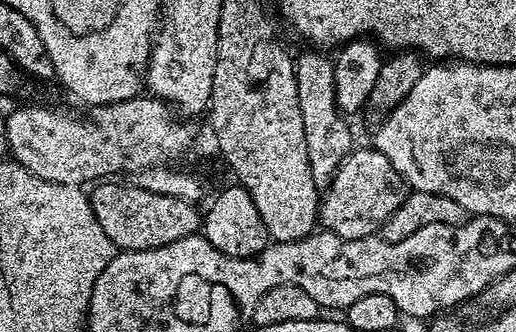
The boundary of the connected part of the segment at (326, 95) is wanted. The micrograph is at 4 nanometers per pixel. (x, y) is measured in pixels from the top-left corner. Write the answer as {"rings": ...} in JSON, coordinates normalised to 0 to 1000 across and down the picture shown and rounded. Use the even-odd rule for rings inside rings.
{"rings":[[[607,160],[614,166],[576,166],[572,211],[576,217],[576,265],[579,268],[579,340],[587,352],[587,404],[595,422],[595,485],[603,497],[603,533],[616,569],[628,569],[641,557],[657,497],[678,455],[686,452],[684,395],[676,370],[667,358],[665,334],[655,319],[651,286],[651,250],[645,229],[647,181],[630,160]]]}

